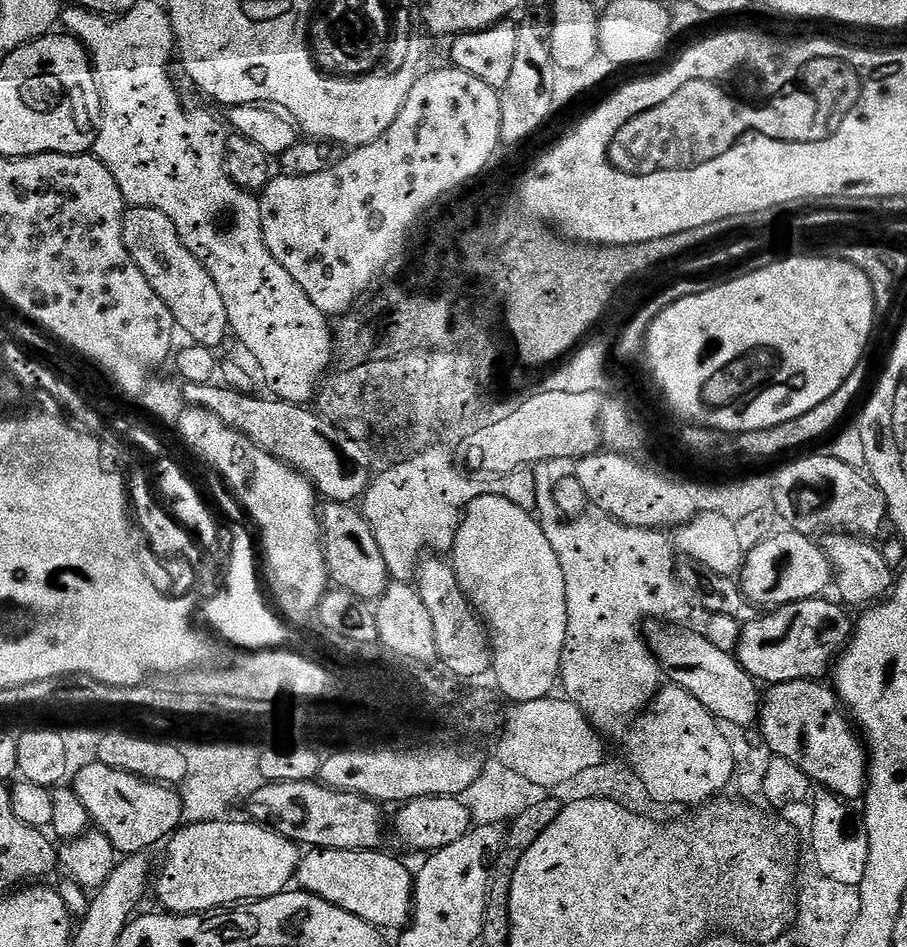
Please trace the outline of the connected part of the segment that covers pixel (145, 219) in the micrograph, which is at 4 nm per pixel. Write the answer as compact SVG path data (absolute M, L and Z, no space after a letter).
M129 207L124 213L122 238L138 270L146 274L146 282L150 282L158 298L166 302L176 320L176 328L184 331L193 345L219 349L219 344L230 336L226 302L222 302L222 294L218 294L218 286L214 278L210 278L206 266L202 266L182 242L174 222L153 208Z

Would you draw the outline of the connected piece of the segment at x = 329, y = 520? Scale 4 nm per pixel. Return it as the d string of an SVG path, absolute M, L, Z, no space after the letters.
M328 502L323 505L319 518L320 531L324 534L324 557L329 581L335 587L358 594L358 598L373 602L379 600L380 595L388 589L390 577L386 558L382 558L382 550L378 550L374 530L370 530L363 511L352 504Z

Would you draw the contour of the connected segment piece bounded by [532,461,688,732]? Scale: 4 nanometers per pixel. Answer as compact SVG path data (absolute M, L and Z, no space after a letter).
M549 461L536 463L532 466L535 474L535 513L542 530L546 534L546 538L550 542L550 546L554 546L554 554L558 554L558 562L562 566L562 578L566 578L566 610L568 611L568 637L564 643L562 650L562 658L560 659L560 678L559 683L564 684L563 695L570 699L580 707L588 716L589 720L596 725L597 729L612 732L619 726L623 720L631 721L640 715L649 704L656 698L657 692L662 687L660 675L662 669L660 661L652 655L651 647L646 639L645 633L640 633L640 627L643 626L644 620L648 620L651 616L657 616L660 622L680 622L684 615L688 612L688 600L684 597L684 592L680 589L680 580L676 577L676 558L678 552L673 545L673 541L669 539L663 531L655 528L631 528L622 522L618 522L610 514L599 510L589 510L580 516L571 518L565 517L555 501L554 486L556 485L556 473L554 474L553 465Z

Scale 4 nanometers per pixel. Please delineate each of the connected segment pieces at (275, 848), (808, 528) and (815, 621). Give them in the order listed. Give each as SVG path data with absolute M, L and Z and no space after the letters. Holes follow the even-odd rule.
M230 819L206 821L204 824L185 823L172 833L166 844L168 853L164 856L164 865L161 868L159 865L154 876L154 896L156 892L161 906L164 907L161 909L172 914L211 912L236 906L241 902L277 896L293 883L302 855L301 845L263 824L249 822L247 819L244 819L245 821Z
M832 455L804 456L793 464L788 464L777 476L774 476L775 488L772 494L771 503L775 505L779 519L789 520L791 527L804 536L815 537L816 531L827 533L853 533L863 538L875 538L883 530L888 517L888 507L884 501L882 490L877 486L876 481L869 478L861 469L845 462L840 462ZM820 484L828 484L828 493L820 504Z
M827 597L779 605L772 614L762 614L741 627L736 657L758 682L771 686L788 681L821 679L847 647L855 631L849 609Z

